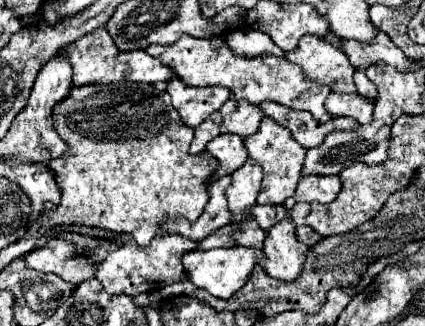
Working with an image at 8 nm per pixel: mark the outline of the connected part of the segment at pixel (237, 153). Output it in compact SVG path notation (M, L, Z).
M218 135L216 139L212 139L206 147L220 163L218 171L212 173L212 181L230 175L234 169L242 167L248 159L246 155L246 147L242 143L242 137L238 135Z

